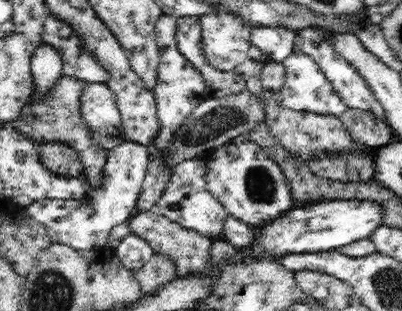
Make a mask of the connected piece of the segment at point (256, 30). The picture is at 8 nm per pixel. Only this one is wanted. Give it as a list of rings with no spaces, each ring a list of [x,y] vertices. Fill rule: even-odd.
[[[252,27],[250,40],[267,55],[268,61],[281,62],[293,51],[297,31],[284,27]]]

